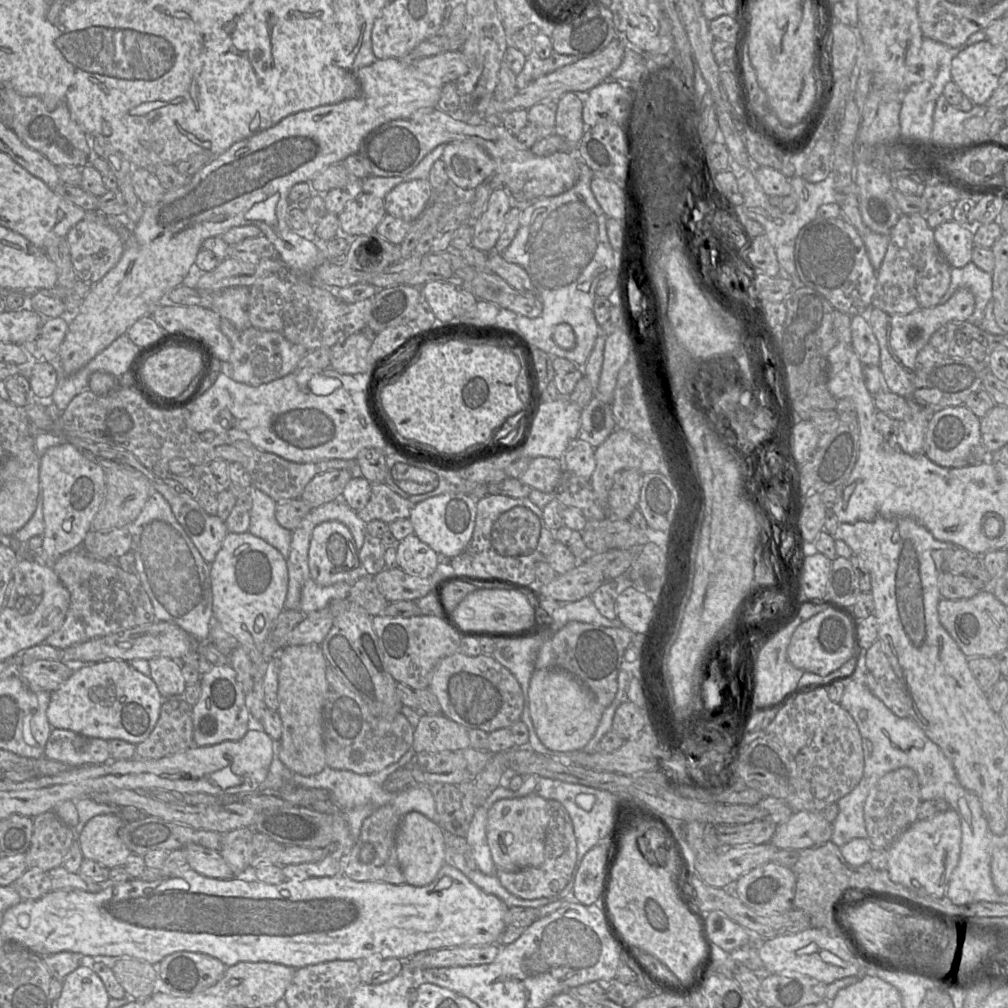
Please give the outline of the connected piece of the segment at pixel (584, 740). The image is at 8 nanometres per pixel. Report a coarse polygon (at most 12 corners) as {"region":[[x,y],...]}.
{"region":[[562,669],[534,670],[538,738],[582,750],[605,709]]}

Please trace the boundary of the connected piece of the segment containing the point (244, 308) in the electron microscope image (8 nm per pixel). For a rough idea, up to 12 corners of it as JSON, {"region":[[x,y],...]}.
{"region":[[246,286],[214,294],[211,309],[236,329],[250,326]]}

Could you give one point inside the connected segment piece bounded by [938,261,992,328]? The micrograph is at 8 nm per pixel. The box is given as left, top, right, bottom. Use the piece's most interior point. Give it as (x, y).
(979, 282)

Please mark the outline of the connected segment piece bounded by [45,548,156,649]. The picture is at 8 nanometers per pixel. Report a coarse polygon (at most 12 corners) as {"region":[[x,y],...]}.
{"region":[[80,548],[53,569],[70,593],[45,643],[66,649],[156,621],[134,571]]}

